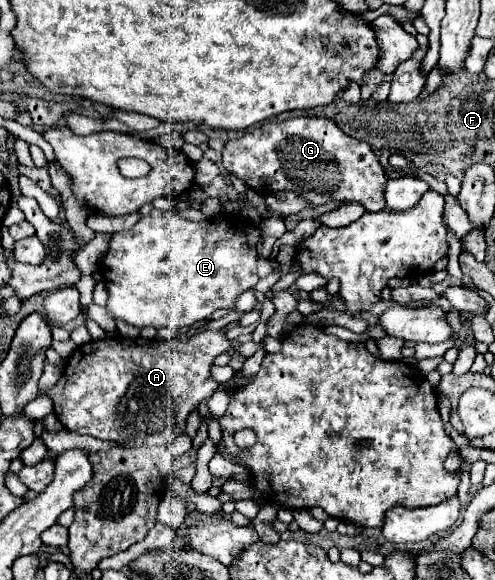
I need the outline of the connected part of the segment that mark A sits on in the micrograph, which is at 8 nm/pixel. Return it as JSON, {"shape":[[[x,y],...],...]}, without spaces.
{"shape":[[[221,330],[197,332],[187,342],[181,340],[147,340],[147,338],[103,338],[79,346],[69,358],[61,380],[51,388],[55,416],[59,422],[77,434],[89,434],[99,440],[123,442],[129,448],[135,446],[171,446],[173,438],[185,430],[189,412],[199,406],[201,400],[211,398],[219,386],[211,378],[211,366],[215,356],[229,352],[231,342]]]}

